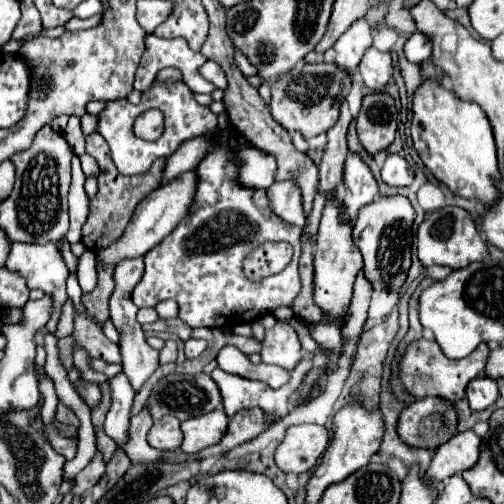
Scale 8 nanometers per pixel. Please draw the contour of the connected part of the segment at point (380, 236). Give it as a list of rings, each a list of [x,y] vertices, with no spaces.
[[[385,196],[359,210],[357,222],[353,226],[353,244],[361,250],[365,260],[365,280],[373,290],[399,292],[405,284],[411,266],[411,244],[413,244],[413,220],[415,210],[405,196]]]

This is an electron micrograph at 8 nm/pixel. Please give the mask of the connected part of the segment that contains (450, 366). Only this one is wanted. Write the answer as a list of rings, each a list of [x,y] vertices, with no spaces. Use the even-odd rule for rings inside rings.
[[[417,340],[407,348],[407,354],[401,360],[401,382],[405,386],[405,390],[409,394],[413,394],[415,398],[427,398],[427,396],[441,396],[447,400],[461,400],[465,398],[465,388],[467,384],[483,374],[485,362],[489,356],[489,346],[487,344],[479,344],[469,356],[461,358],[461,360],[451,360],[447,356],[443,356],[443,350],[439,348],[437,342],[431,340]]]

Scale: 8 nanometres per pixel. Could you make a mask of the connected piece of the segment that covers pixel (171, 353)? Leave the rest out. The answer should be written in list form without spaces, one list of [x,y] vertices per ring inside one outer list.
[[[167,340],[165,346],[159,350],[159,362],[167,364],[167,362],[175,362],[177,360],[177,344],[175,340]]]

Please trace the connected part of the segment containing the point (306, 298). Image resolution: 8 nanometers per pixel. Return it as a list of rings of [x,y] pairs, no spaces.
[[[303,236],[301,238],[303,244],[303,254],[301,254],[301,292],[293,302],[293,310],[295,316],[313,324],[313,322],[323,322],[325,316],[323,312],[315,306],[313,302],[313,242]]]

